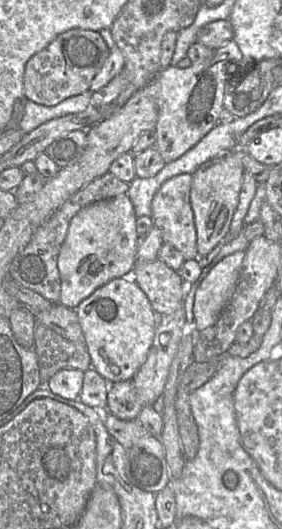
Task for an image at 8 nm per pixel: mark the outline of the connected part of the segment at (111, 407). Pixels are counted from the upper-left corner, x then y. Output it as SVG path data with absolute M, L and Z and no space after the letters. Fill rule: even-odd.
M132 379L114 383L107 393L107 413L119 419L137 419L142 407Z

